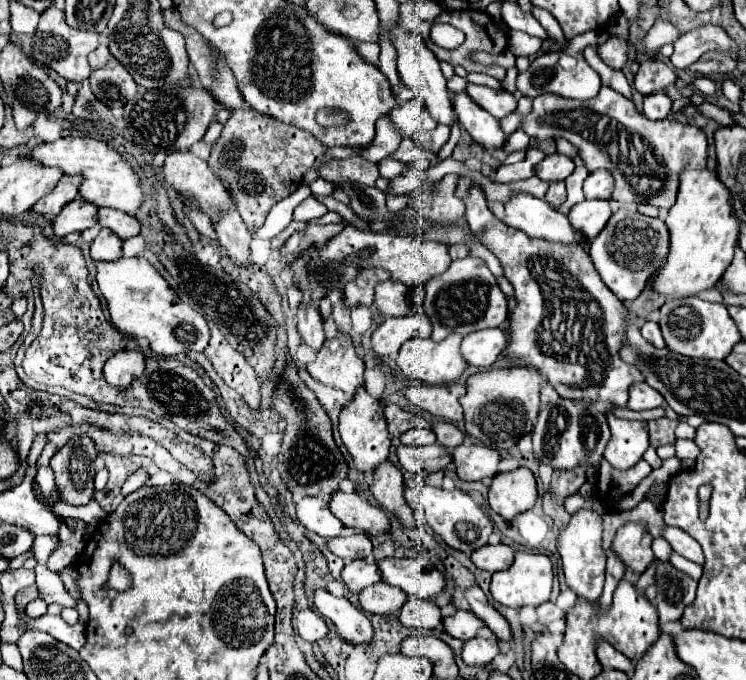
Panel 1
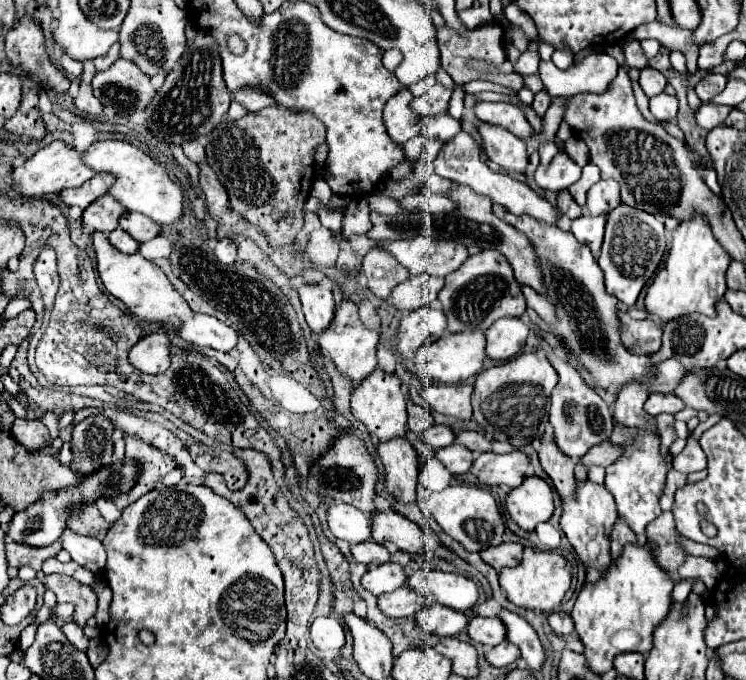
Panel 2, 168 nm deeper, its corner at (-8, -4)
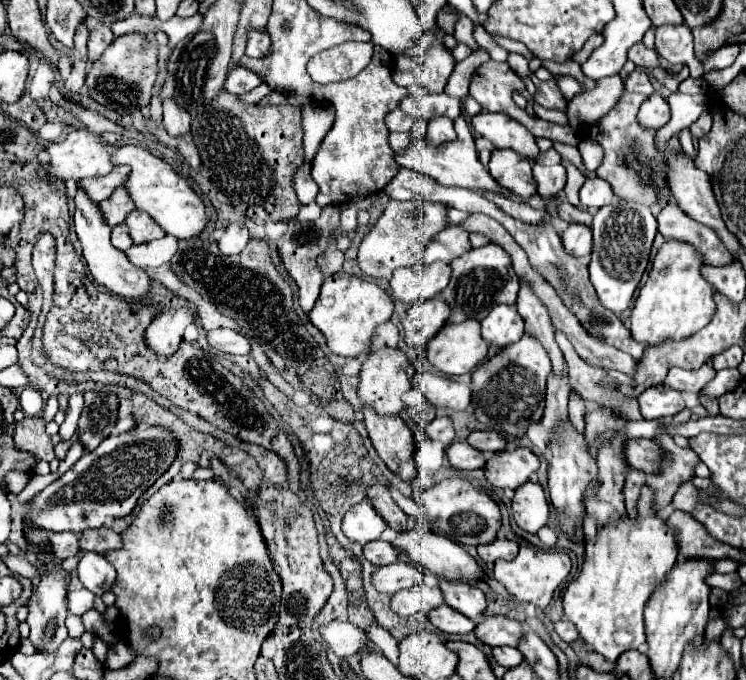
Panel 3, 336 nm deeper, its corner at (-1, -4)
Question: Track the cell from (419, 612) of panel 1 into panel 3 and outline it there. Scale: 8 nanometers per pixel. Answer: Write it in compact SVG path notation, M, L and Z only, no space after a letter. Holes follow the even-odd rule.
M447 604L429 612L429 620L437 630L441 630L445 634L469 634L477 626L473 620L469 620L467 616L463 616L461 612L453 610Z

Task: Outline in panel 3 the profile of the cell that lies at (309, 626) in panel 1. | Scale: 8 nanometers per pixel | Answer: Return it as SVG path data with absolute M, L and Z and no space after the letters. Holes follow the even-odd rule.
M335 620L325 624L321 628L321 636L339 658L349 658L369 648L367 632L345 620Z

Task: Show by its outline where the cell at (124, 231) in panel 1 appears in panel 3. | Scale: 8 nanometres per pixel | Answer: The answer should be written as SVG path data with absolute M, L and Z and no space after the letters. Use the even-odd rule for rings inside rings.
M133 210L129 214L129 218L125 220L125 224L129 226L129 234L135 244L151 242L151 240L165 236L165 230L149 214L145 214L141 210Z

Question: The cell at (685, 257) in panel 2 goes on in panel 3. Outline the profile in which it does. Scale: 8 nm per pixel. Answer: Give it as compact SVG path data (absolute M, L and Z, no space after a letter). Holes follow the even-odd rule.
M667 240L659 248L649 278L631 310L629 330L633 340L645 346L659 346L667 340L679 342L709 324L715 312L713 286L703 280L701 264L701 256L697 256L691 246L677 244L677 240Z

